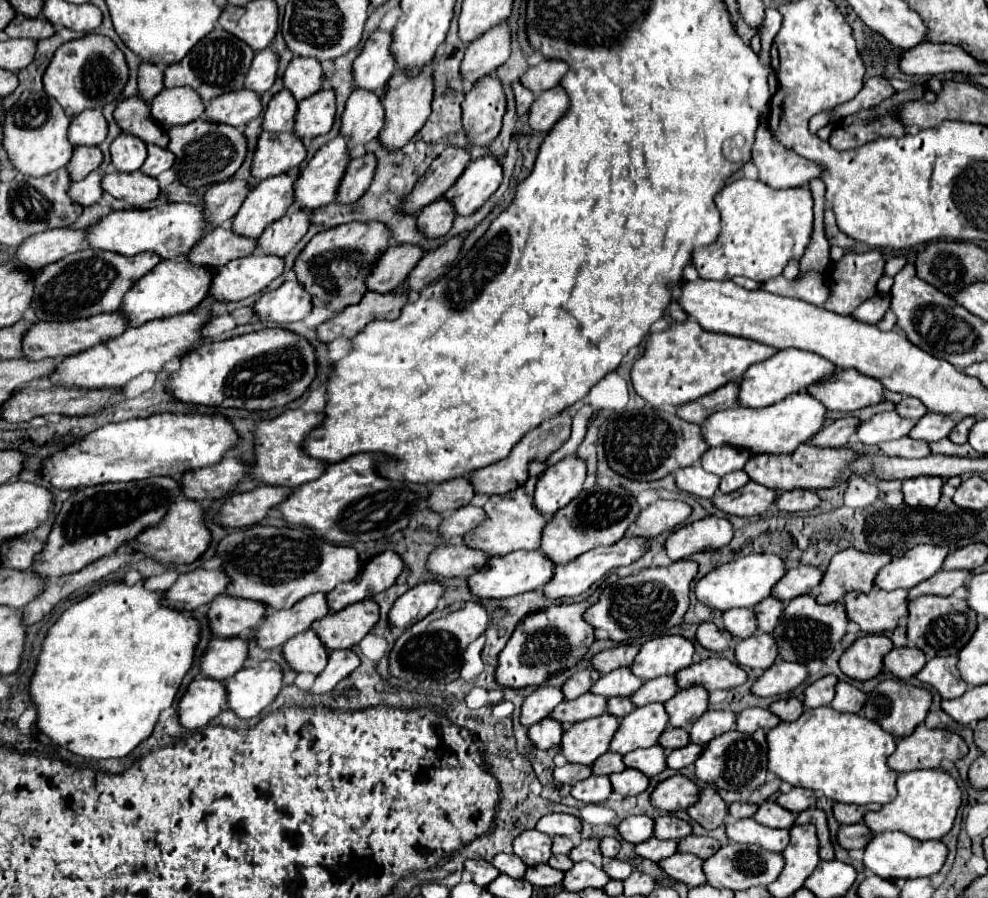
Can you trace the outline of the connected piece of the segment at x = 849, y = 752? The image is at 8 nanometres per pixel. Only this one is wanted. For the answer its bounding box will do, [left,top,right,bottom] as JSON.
[767,706,897,806]

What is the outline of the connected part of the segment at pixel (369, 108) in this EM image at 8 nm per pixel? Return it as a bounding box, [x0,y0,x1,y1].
[341,90,383,148]

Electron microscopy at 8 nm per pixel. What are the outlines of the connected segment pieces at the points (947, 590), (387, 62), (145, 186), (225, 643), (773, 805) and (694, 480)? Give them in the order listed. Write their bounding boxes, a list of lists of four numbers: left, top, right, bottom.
[[909,570,971,600],[353,30,395,92],[103,172,159,206],[201,638,249,680],[753,800,795,828],[675,464,721,498]]

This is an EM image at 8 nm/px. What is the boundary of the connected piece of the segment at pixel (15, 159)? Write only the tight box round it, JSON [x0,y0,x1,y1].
[3,92,75,176]

